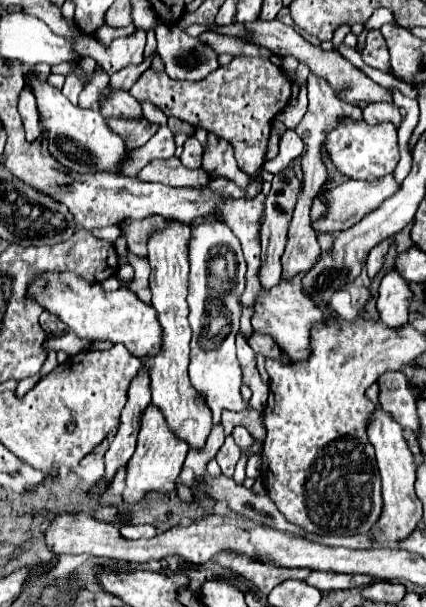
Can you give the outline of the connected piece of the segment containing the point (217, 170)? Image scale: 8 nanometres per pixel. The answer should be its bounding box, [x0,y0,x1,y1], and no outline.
[202,135,262,199]

